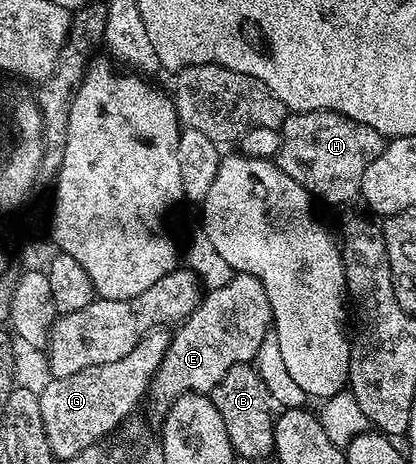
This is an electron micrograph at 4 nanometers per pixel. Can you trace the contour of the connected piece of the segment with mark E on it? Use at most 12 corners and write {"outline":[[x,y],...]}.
{"outline":[[257,277],[211,290],[154,378],[208,395],[272,329]]}

